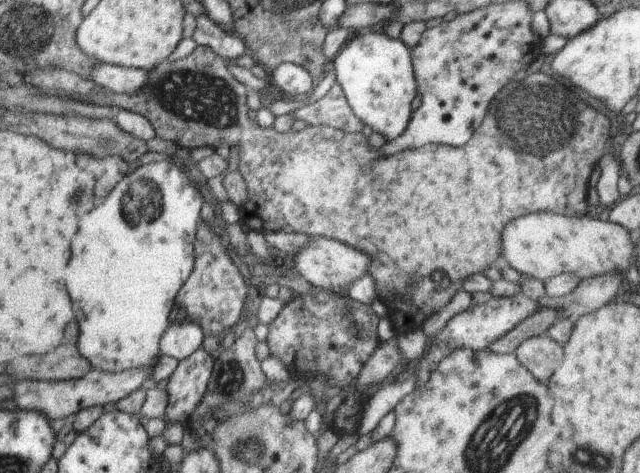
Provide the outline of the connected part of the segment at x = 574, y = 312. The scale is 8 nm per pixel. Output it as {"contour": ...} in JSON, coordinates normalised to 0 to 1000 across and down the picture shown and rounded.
{"contour":[[[956,575],[906,592],[888,624],[859,628],[850,624],[838,636],[847,651],[866,655],[870,677],[898,681],[906,668],[925,662],[961,634],[975,579]]]}

